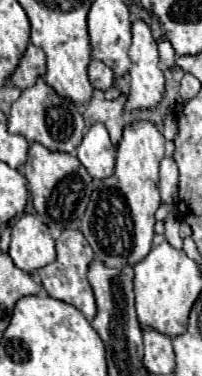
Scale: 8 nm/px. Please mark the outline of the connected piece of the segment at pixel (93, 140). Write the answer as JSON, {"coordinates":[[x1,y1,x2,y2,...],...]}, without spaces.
{"coordinates":[[93,123,87,129,81,145,77,147,77,157,93,179,105,179,113,175,115,147,103,123]]}

